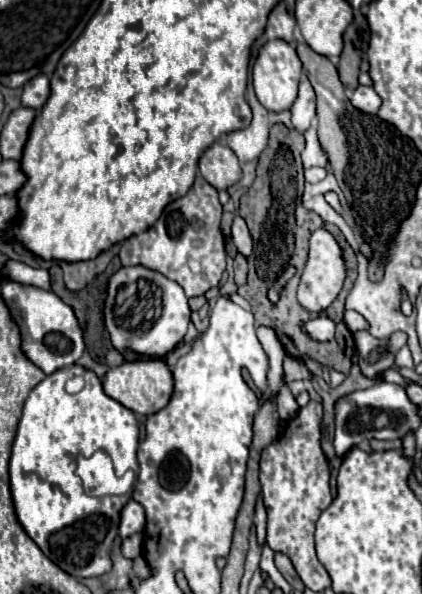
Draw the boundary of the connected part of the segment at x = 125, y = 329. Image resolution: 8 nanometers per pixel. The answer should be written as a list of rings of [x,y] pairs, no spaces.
[[[142,265],[120,267],[110,279],[104,301],[104,323],[110,333],[112,345],[122,351],[124,347],[146,355],[166,357],[186,335],[190,323],[190,307],[184,289],[158,271]]]

